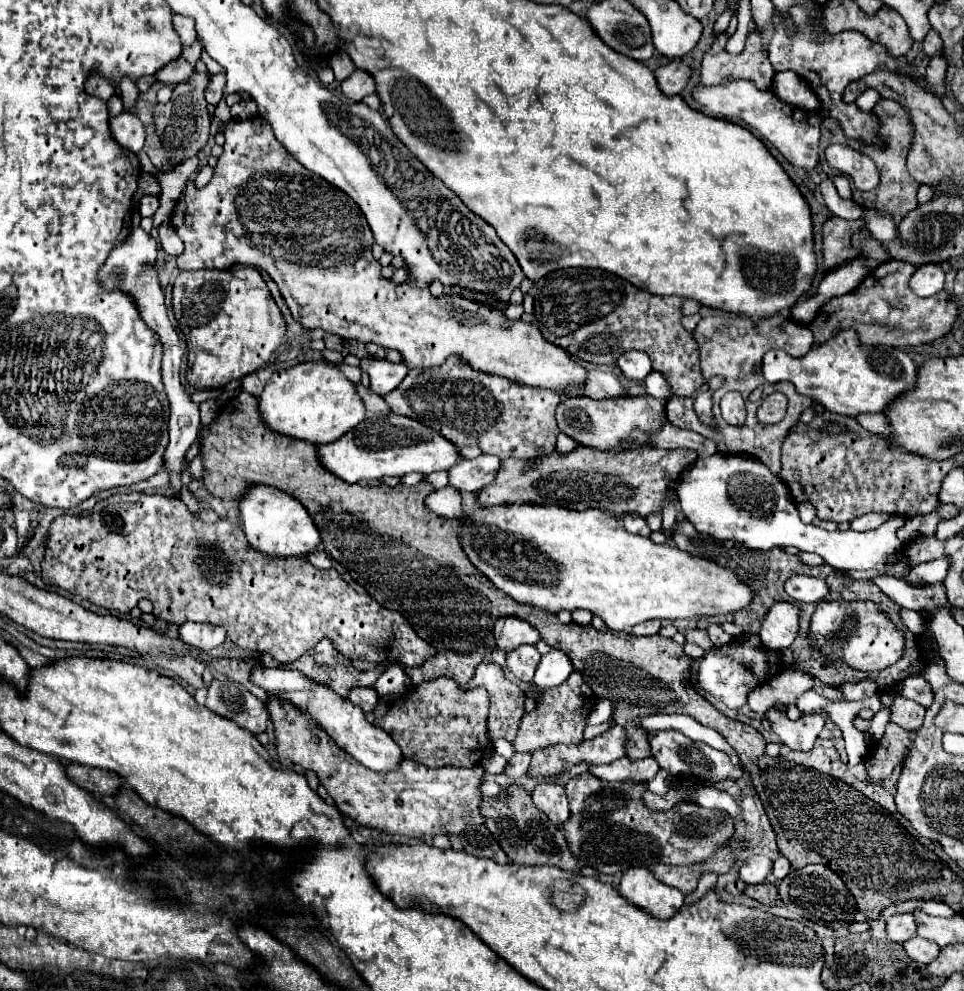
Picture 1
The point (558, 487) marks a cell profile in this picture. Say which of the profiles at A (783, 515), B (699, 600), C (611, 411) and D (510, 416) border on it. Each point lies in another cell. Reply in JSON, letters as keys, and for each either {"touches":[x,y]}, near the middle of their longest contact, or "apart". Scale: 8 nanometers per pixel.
{"A":{"touches":[682,472]},"B":{"touches":[554,505]},"C":{"touches":[598,449]},"D":{"touches":[527,459]}}

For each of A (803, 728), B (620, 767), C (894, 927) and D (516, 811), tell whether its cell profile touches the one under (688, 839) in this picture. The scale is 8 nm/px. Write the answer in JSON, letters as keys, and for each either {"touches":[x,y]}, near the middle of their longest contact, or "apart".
{"A":"apart","B":{"touches":[616,780]},"C":"apart","D":{"touches":[569,848]}}

